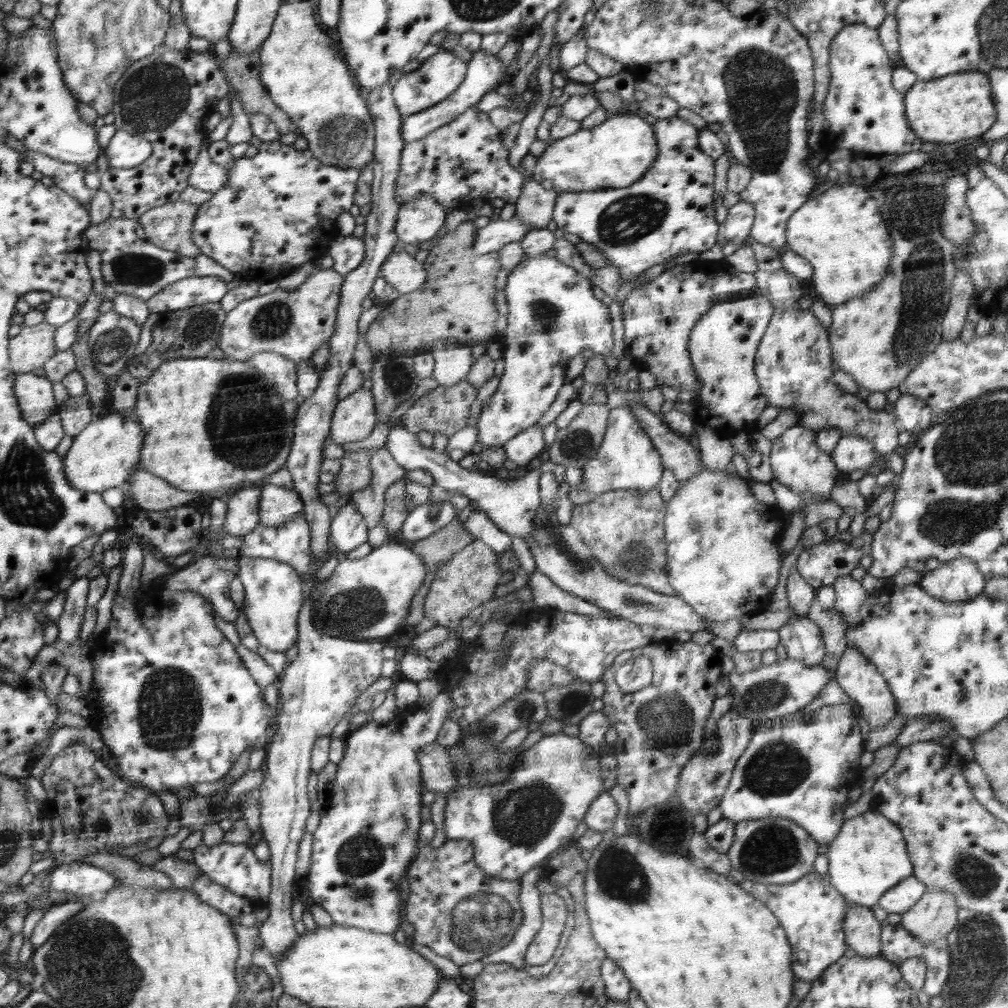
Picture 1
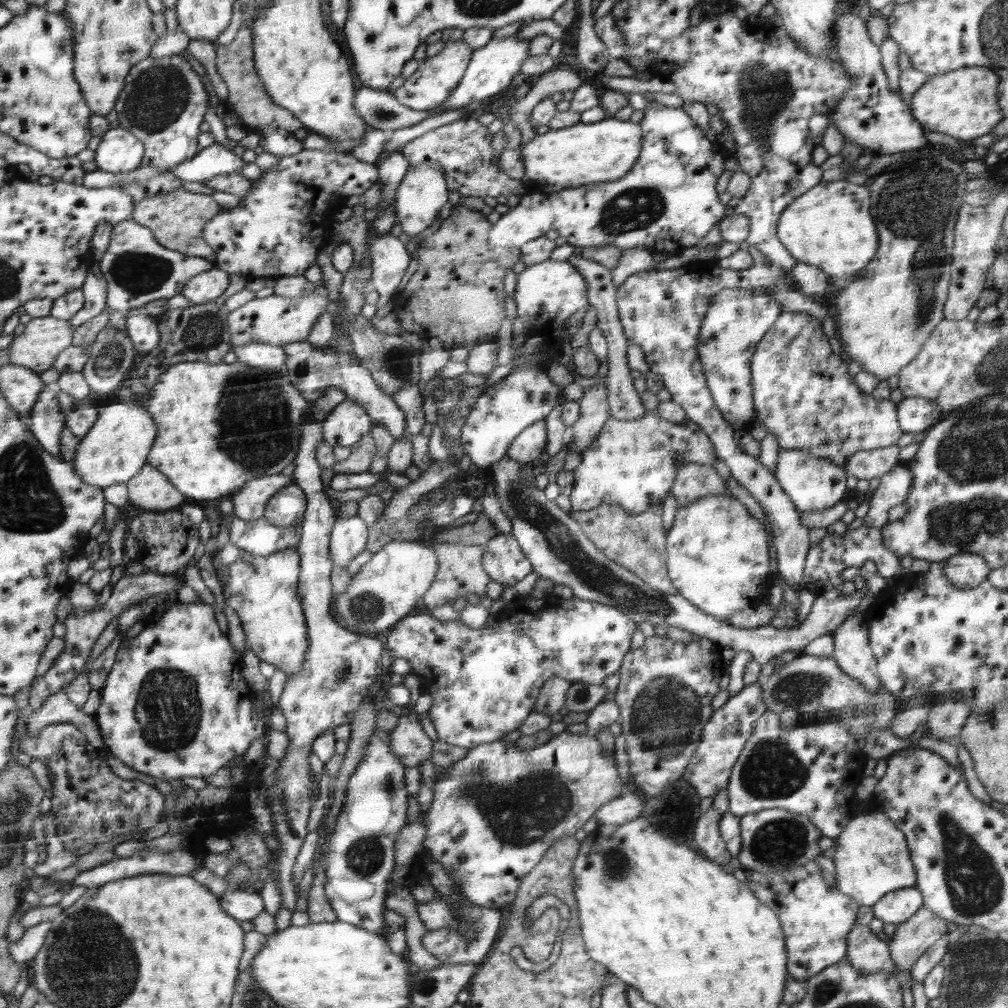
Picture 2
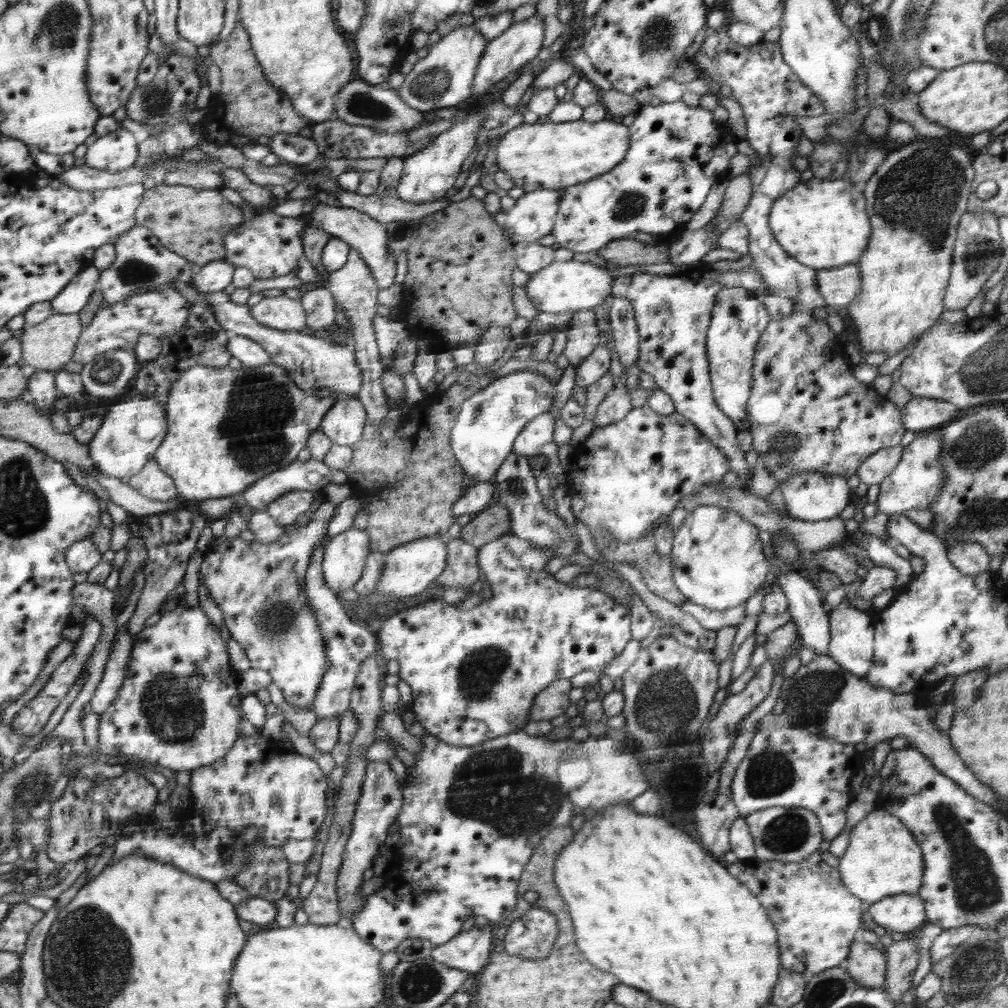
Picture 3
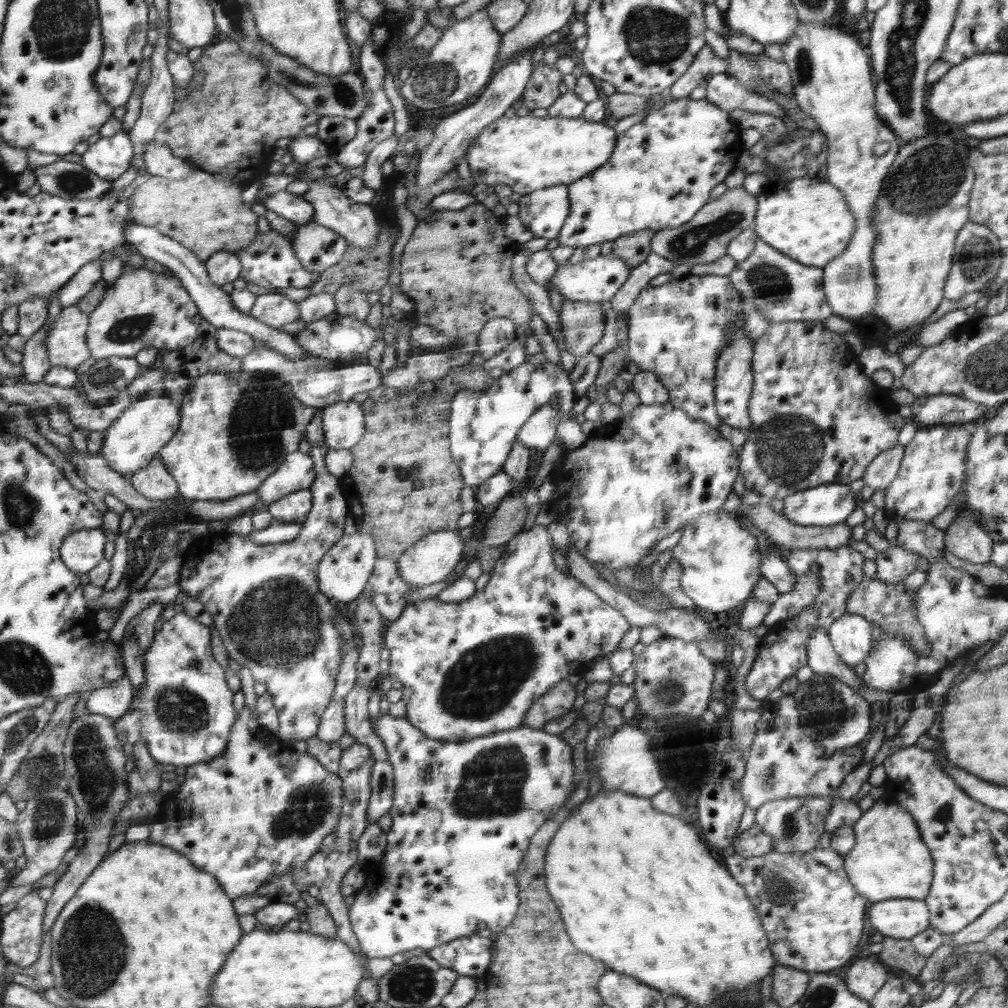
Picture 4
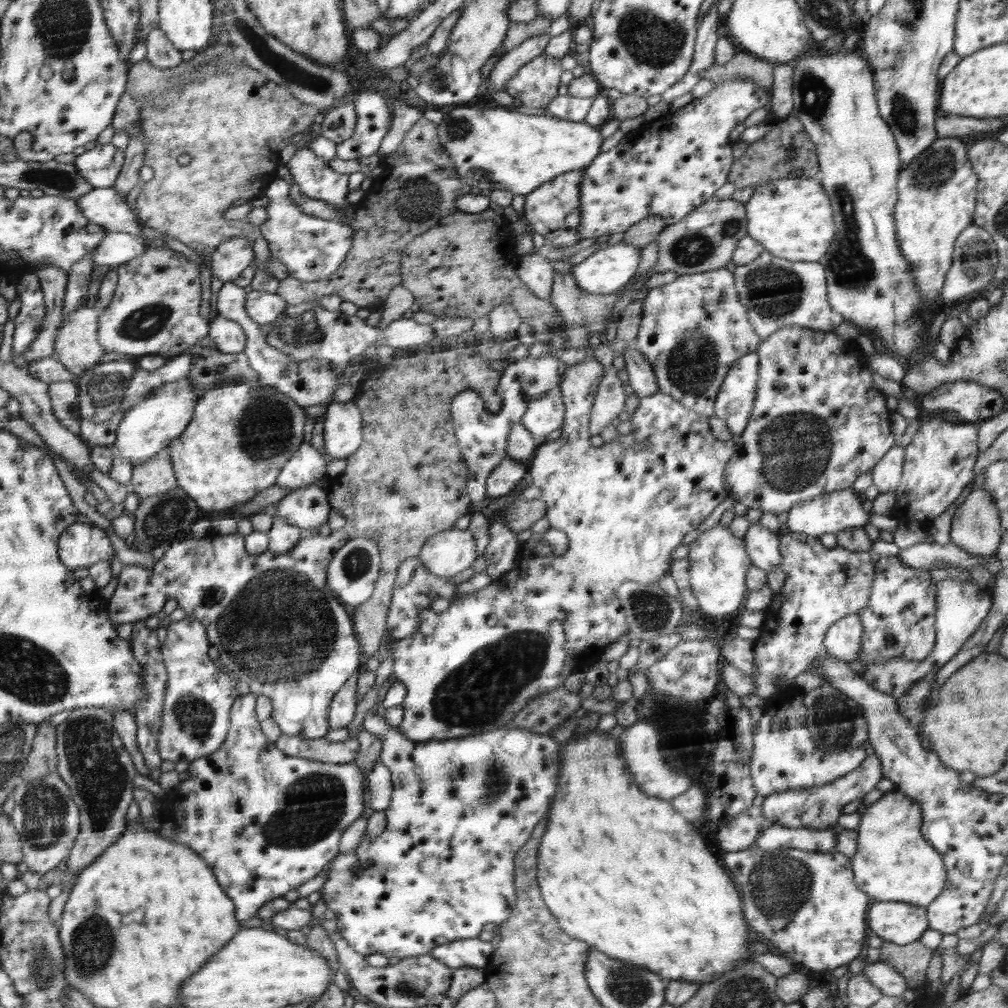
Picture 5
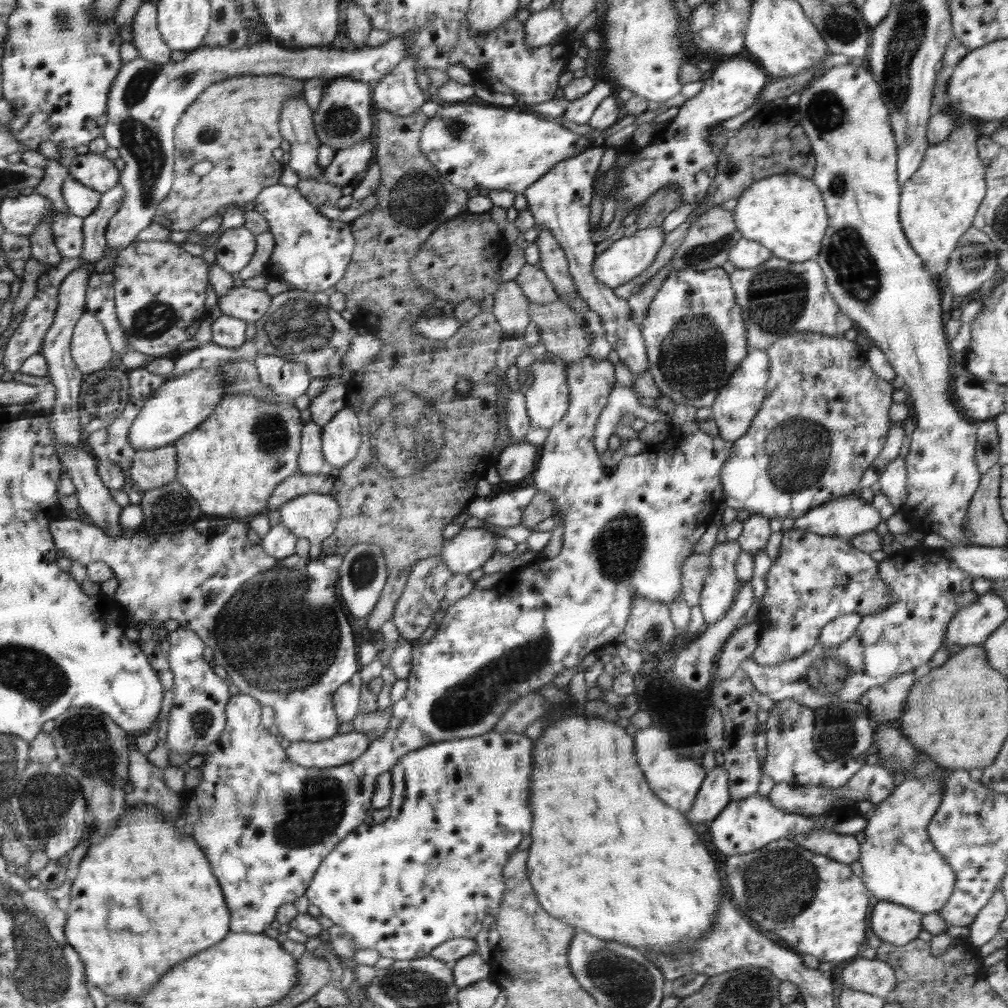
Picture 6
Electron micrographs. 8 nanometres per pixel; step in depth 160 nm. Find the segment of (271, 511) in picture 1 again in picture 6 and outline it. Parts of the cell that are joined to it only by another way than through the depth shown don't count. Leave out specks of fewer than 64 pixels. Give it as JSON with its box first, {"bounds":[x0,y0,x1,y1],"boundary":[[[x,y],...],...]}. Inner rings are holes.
{"bounds":[279,493,341,556],"boundary":[[[308,493],[289,500],[279,509],[281,524],[286,526],[298,538],[311,542],[309,554],[314,556],[321,552],[321,544],[329,539],[340,522],[341,507],[329,494]]]}

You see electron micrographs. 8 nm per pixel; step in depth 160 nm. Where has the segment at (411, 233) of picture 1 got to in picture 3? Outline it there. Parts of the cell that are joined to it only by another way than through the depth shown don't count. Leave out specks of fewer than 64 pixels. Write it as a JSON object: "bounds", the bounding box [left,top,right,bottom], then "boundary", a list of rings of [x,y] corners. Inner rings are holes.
{"bounds":[395,110,485,204],"boundary":[[[481,110],[464,116],[448,130],[441,132],[428,147],[416,151],[412,156],[403,159],[403,171],[395,195],[403,201],[414,204],[432,203],[440,199],[456,182],[464,160],[472,154],[476,146],[476,136],[481,129],[485,116]]]}

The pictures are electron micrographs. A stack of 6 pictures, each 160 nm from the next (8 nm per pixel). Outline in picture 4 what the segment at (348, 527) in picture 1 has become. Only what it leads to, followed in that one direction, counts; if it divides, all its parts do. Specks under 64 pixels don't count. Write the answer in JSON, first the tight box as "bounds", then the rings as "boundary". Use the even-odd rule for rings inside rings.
{"bounds":[317,531,377,602],"boundary":[[[359,531],[351,536],[343,535],[320,562],[317,576],[320,578],[321,591],[336,602],[356,602],[368,586],[370,575],[376,569],[377,559],[376,541],[372,536]]]}

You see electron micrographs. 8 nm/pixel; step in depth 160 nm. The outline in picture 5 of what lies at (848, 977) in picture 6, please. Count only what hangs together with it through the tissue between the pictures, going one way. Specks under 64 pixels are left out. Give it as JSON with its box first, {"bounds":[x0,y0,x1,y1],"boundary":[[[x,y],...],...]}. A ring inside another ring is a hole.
{"bounds":[863,960,908,996],"boundary":[[[880,960],[868,963],[863,968],[863,974],[886,996],[901,996],[908,989],[905,978],[893,966]]]}

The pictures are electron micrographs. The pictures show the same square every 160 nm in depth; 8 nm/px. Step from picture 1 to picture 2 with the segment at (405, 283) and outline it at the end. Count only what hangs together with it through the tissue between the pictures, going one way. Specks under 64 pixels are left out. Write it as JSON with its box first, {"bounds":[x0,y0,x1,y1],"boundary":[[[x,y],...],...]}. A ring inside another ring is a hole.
{"bounds":[369,233,410,306],"boundary":[[[390,233],[372,235],[369,244],[371,252],[370,290],[376,290],[380,306],[386,304],[396,293],[402,277],[410,264],[410,252],[404,242]]]}

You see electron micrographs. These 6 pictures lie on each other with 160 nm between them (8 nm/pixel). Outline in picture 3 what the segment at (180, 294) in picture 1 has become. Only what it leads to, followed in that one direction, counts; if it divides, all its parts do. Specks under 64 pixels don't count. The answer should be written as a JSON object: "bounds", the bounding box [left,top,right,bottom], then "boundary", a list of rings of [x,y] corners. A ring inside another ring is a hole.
{"bounds":[192,259,235,294],"boundary":[[[225,259],[215,260],[197,268],[192,276],[198,294],[223,291],[233,279],[235,268]]]}

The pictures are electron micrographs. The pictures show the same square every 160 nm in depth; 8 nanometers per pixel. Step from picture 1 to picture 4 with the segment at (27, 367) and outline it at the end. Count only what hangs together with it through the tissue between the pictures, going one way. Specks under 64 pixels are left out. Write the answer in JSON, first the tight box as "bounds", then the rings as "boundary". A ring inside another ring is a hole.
{"bounds":[47,305,92,370],"boundary":[[[76,305],[64,307],[47,334],[47,353],[51,366],[75,370],[92,353],[88,345],[89,314]]]}

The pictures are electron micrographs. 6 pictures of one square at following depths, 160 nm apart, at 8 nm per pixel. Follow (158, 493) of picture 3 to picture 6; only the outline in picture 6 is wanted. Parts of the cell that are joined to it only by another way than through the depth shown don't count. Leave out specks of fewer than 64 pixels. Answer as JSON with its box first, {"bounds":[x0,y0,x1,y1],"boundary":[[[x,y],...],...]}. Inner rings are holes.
{"bounds":[129,444,177,492],"boundary":[[[174,444],[148,452],[136,451],[129,469],[132,487],[146,492],[176,480],[177,464]]]}

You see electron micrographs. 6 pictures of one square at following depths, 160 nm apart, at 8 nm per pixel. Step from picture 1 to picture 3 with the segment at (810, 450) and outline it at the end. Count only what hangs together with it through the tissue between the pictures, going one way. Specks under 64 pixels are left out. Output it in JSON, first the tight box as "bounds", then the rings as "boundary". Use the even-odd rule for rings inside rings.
{"bounds":[780,472,851,521],"boundary":[[[820,472],[802,473],[780,482],[786,508],[794,519],[806,521],[827,520],[838,517],[850,502],[851,488],[842,476],[824,475]]]}

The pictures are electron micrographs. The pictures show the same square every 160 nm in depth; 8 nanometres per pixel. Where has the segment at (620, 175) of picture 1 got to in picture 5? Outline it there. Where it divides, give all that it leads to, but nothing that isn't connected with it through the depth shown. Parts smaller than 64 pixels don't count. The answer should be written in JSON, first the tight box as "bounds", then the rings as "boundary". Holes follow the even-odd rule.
{"bounds":[437,106,604,195],"boundary":[[[471,106],[447,110],[444,119],[437,124],[437,136],[440,137],[440,151],[448,153],[456,164],[458,175],[474,191],[504,190],[512,195],[529,195],[544,183],[564,175],[565,172],[585,169],[592,164],[600,152],[604,139],[600,135],[600,128],[588,124],[585,120],[574,122],[554,116],[546,116],[538,111],[526,111],[514,107]]]}

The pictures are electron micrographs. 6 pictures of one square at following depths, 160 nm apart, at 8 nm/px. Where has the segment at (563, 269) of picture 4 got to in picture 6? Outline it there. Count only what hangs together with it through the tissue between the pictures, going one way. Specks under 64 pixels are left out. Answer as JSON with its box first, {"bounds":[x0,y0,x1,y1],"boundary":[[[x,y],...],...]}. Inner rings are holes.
{"bounds":[593,224,665,288],"boundary":[[[661,224],[637,230],[630,237],[618,235],[602,246],[598,258],[593,262],[593,275],[608,288],[626,284],[629,280],[640,276],[654,262],[664,241],[665,234]]]}

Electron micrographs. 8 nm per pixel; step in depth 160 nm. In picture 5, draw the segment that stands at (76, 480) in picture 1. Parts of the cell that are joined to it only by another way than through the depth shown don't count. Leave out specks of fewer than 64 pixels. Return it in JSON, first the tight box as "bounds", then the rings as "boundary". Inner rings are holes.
{"bounds":[114,379,200,467],"boundary":[[[188,379],[174,383],[166,383],[142,400],[136,407],[124,415],[116,432],[114,457],[124,458],[135,467],[148,463],[158,452],[165,450],[174,439],[185,433],[185,429],[193,421],[197,400],[200,394],[196,392]]]}

